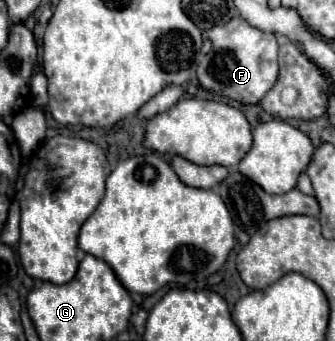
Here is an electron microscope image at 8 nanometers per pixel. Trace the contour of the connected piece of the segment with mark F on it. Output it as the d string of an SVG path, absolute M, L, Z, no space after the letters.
M235 17L231 23L213 27L207 33L213 43L213 51L203 55L197 67L199 85L205 89L215 89L223 97L231 97L239 103L259 103L259 99L277 81L277 49L279 43L273 33L259 31L251 27L245 19Z

